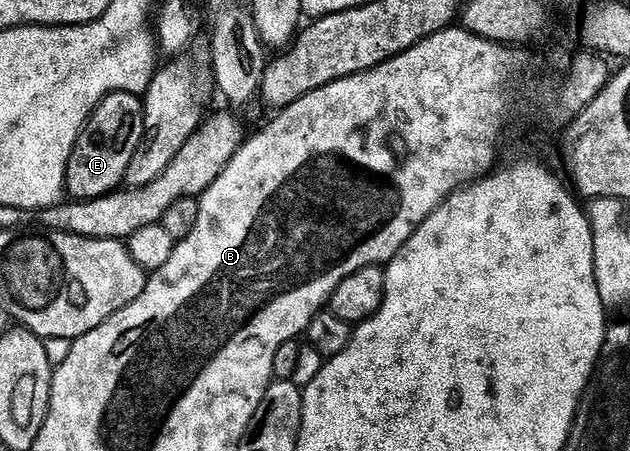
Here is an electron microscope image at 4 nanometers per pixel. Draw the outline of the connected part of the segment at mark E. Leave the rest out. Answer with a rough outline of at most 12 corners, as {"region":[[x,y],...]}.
{"region":[[144,101],[97,106],[68,163],[77,201],[117,191],[144,143]]}

